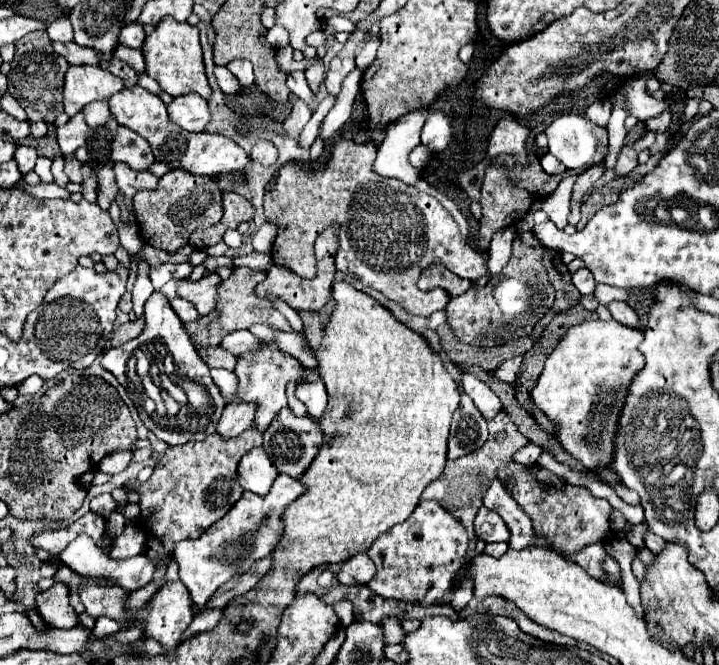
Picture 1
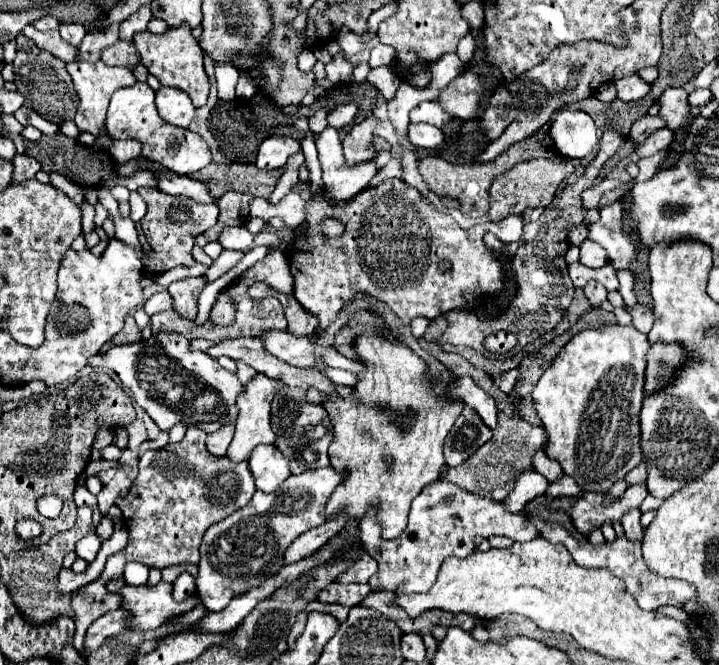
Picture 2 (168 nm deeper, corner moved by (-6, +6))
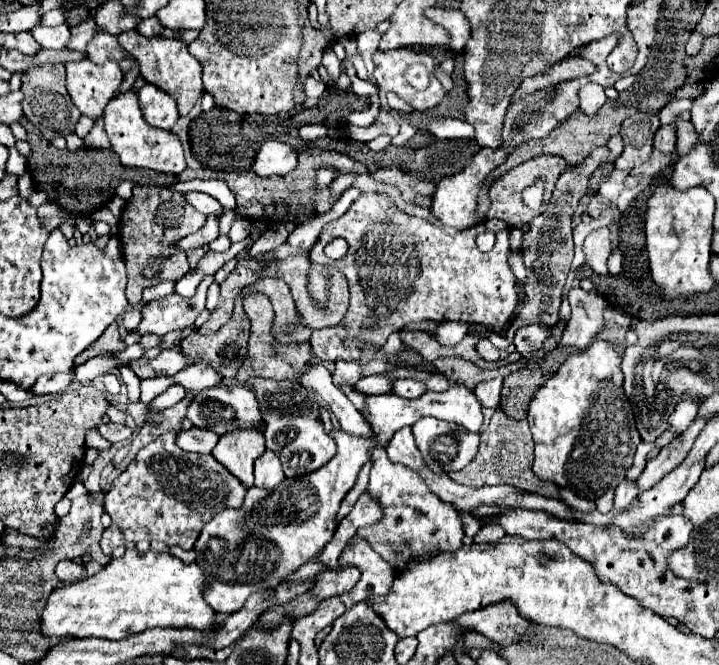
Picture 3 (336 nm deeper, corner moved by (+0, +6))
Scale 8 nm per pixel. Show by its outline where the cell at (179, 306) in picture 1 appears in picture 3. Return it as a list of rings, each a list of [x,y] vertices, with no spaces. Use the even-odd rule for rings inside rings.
[[[137,307],[129,309],[129,311],[125,313],[125,317],[123,317],[123,327],[129,329],[129,331],[133,331],[139,323],[141,323],[141,309],[137,309]]]

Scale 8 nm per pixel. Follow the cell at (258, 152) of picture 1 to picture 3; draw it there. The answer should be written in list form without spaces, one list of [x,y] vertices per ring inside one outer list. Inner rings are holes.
[[[277,139],[263,141],[261,149],[255,155],[253,171],[257,175],[287,175],[297,165],[297,151]]]

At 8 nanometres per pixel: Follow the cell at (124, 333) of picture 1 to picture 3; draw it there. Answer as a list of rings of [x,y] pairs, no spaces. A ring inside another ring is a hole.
[[[113,323],[95,343],[91,343],[91,347],[87,351],[83,351],[83,355],[79,355],[79,359],[75,359],[75,365],[81,365],[81,363],[89,361],[91,357],[97,357],[97,355],[103,355],[103,353],[109,353],[109,351],[123,351],[125,347],[127,345],[121,339],[119,325]]]

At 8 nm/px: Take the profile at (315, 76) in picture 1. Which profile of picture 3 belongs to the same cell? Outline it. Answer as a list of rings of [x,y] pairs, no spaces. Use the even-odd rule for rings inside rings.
[[[301,125],[299,127],[299,137],[305,141],[313,141],[317,137],[325,137],[327,127],[325,125]]]

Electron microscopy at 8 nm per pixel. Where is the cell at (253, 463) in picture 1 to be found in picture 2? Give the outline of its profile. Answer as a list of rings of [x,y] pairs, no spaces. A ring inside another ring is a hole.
[[[259,445],[249,459],[249,469],[255,477],[255,485],[263,493],[275,491],[291,473],[289,461],[277,451],[275,445]]]

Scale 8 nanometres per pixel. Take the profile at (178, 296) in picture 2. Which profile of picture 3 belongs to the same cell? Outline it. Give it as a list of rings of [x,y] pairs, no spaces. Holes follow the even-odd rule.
[[[207,276],[201,281],[198,290],[193,297],[181,297],[179,293],[171,293],[167,297],[149,301],[143,305],[143,321],[137,327],[141,335],[145,333],[157,333],[165,335],[169,331],[183,329],[187,325],[193,325],[197,315],[206,307],[207,291],[214,276]]]

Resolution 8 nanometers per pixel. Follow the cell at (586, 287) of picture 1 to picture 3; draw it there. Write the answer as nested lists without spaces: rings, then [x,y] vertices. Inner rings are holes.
[[[577,287],[569,291],[569,303],[573,313],[557,347],[569,345],[585,349],[603,327],[605,299],[597,289],[583,291],[581,287]]]

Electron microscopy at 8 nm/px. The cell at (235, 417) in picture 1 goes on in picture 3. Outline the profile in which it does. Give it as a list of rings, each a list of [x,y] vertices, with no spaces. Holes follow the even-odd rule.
[[[189,429],[189,431],[179,431],[177,433],[177,445],[183,449],[183,451],[193,451],[193,453],[199,453],[199,455],[207,455],[213,451],[213,447],[217,445],[219,441],[219,435],[213,433],[213,431],[207,431],[207,429]]]

